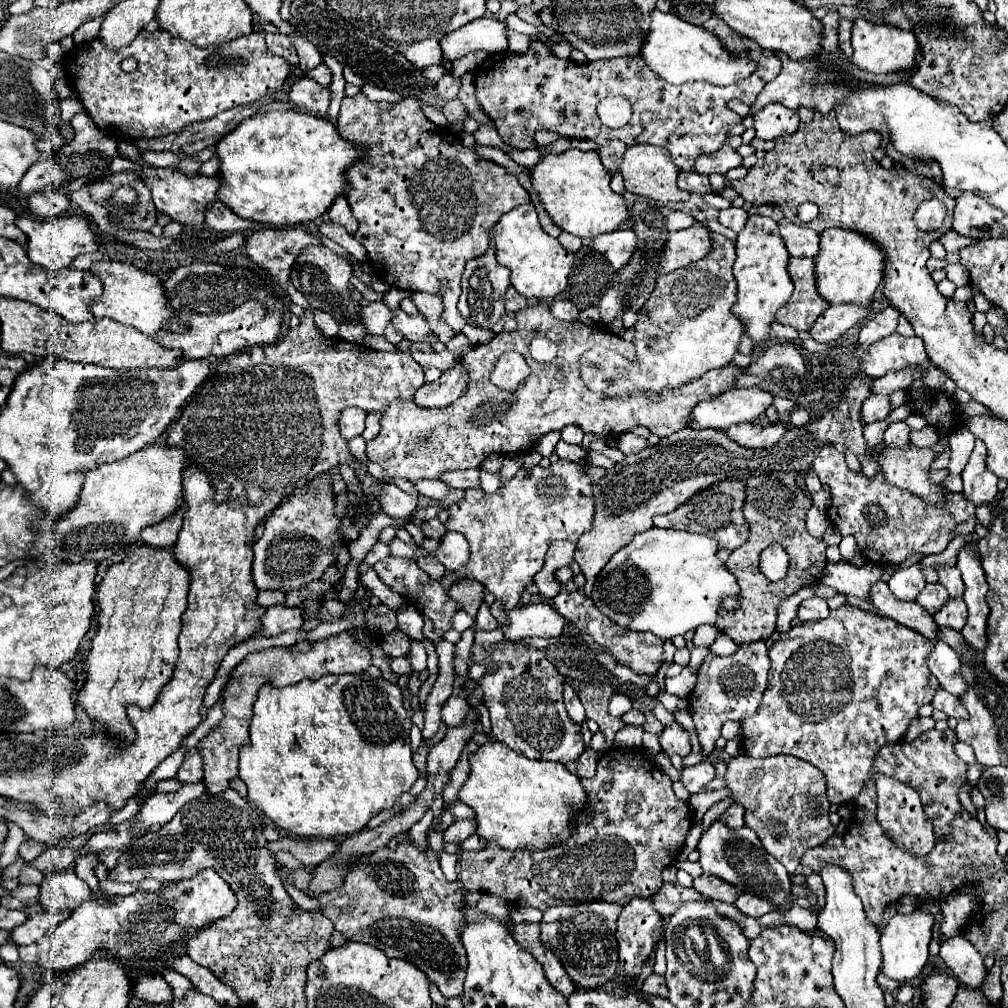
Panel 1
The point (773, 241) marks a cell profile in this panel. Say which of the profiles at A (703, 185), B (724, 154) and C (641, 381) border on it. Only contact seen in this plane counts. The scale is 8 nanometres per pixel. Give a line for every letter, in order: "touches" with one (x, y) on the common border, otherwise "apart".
A: apart
B: apart
C: touches (736, 290)

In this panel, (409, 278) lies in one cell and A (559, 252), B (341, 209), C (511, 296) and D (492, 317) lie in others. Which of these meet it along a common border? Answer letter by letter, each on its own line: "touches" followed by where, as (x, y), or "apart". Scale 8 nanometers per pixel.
A: touches (502, 215)
B: touches (353, 215)
C: apart
D: touches (460, 283)

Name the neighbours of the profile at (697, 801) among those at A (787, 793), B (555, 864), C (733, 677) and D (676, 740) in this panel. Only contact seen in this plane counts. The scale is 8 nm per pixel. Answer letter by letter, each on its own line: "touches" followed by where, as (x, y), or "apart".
A: touches (727, 789)
B: touches (690, 809)
C: apart
D: apart

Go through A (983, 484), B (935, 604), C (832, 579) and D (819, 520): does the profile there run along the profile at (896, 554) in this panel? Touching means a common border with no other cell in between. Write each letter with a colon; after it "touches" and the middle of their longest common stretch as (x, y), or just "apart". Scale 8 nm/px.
A: touches (967, 500)
B: apart
C: touches (874, 562)
D: touches (828, 517)

